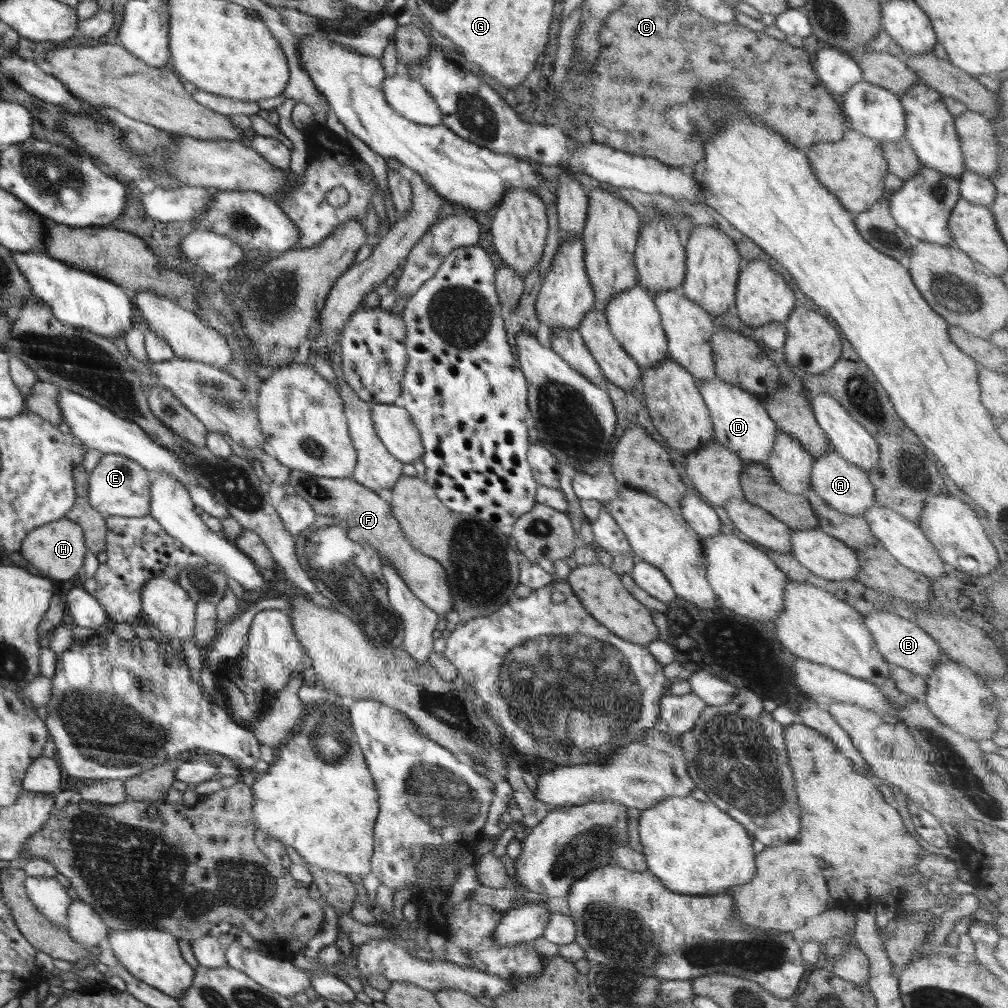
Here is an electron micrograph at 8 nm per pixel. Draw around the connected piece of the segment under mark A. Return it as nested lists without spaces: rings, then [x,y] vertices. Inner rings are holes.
[[[833,448],[824,456],[814,459],[811,472],[811,489],[824,502],[844,514],[861,515],[875,502],[875,490],[869,474],[859,466],[844,460]]]

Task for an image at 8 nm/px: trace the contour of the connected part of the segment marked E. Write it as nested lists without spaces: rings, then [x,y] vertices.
[[[105,454],[91,474],[91,506],[106,517],[143,517],[150,512],[152,473],[122,454]]]

